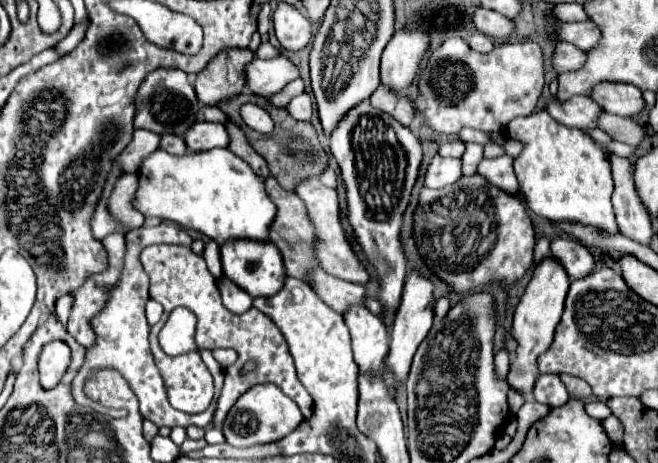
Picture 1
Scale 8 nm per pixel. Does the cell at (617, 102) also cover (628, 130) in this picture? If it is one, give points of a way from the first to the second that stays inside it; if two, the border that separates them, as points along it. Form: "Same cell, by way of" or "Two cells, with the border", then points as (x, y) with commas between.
Two cells, with the border (605, 112), (613, 113), (614, 115), (619, 115), (622, 117), (631, 117), (637, 119)

